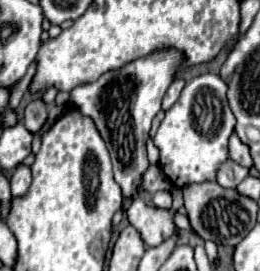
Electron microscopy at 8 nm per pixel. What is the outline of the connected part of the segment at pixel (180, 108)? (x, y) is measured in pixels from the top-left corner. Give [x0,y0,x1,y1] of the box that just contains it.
[153,74,235,186]

